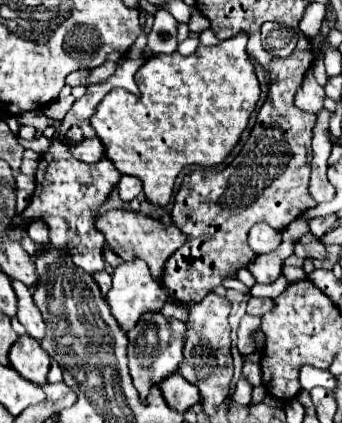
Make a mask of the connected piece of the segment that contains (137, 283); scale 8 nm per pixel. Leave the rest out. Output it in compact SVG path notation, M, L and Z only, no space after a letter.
M143 260L119 264L113 270L113 286L105 294L105 302L109 304L111 314L115 316L115 320L119 322L123 332L129 332L131 328L135 328L145 312L161 312L165 300L167 300L167 292L163 290L163 286L159 282L155 282L151 278L151 272L147 270Z

